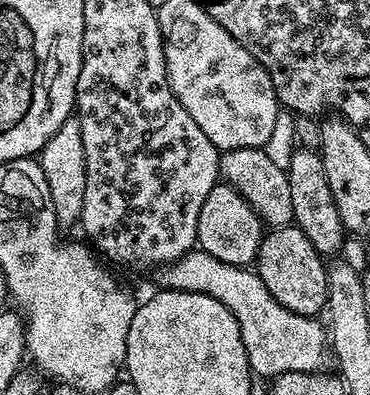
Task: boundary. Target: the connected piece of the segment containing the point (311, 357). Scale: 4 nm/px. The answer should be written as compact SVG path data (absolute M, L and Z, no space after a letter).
M195 249L175 263L161 268L160 275L163 288L216 297L216 301L220 301L220 305L224 305L228 313L236 317L240 325L240 337L248 353L250 369L255 376L273 377L284 373L323 370L322 362L326 359L326 353L328 357L327 328L323 324L321 327L317 318L284 309L284 305L280 305L280 301L276 301L276 297L268 293L257 270L216 261L212 253Z

